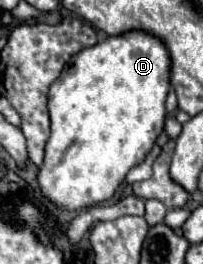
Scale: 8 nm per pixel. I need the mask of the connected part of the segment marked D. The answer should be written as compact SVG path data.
M130 31L130 33L124 33L120 37L108 37L100 43L96 43L94 47L86 47L82 49L76 57L72 57L66 65L64 65L64 71L60 73L62 77L58 77L52 85L50 85L50 91L48 91L48 111L50 111L50 137L46 141L46 155L44 155L44 163L40 165L40 171L38 171L38 185L40 185L40 191L44 197L48 197L50 203L54 203L58 209L64 209L64 211L74 211L74 209L84 209L84 207L90 207L90 205L98 205L98 203L104 203L108 201L116 189L120 187L120 183L126 179L126 173L134 167L134 165L140 165L146 155L150 153L150 149L154 147L156 143L156 137L160 135L160 131L164 129L164 117L166 117L166 107L164 107L164 101L166 101L166 95L168 95L168 89L170 89L170 79L168 79L168 71L170 71L170 59L168 59L168 51L164 47L164 43L160 39L156 39L154 35L148 35L148 33L142 33L142 31Z

